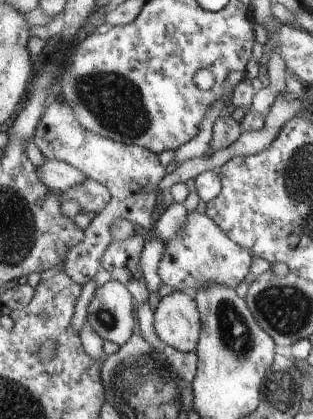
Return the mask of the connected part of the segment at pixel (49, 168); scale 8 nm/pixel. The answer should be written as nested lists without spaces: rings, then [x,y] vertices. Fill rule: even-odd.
[[[55,159],[44,160],[44,163],[38,167],[38,172],[43,184],[52,191],[58,191],[58,193],[66,191],[72,185],[76,185],[86,178],[74,166]]]

